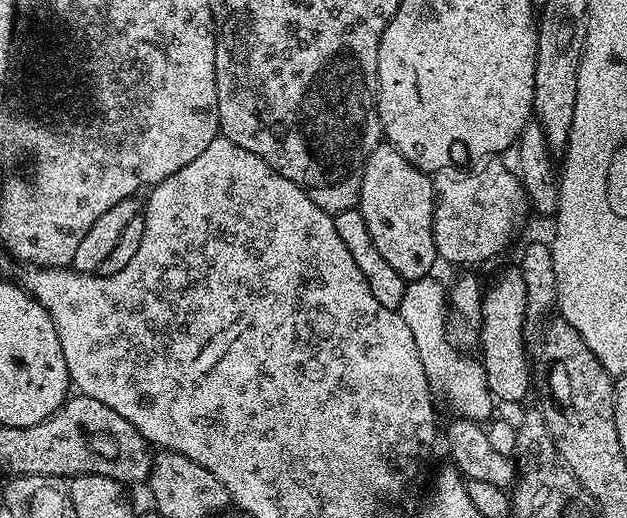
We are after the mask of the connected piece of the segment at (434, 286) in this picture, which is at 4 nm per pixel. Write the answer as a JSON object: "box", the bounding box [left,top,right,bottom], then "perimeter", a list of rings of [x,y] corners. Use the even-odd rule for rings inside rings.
{"box":[398,276,496,423],"perimeter":[[[437,276],[421,277],[406,282],[404,299],[398,308],[398,314],[408,323],[412,339],[416,339],[416,351],[420,351],[420,363],[424,363],[424,375],[431,390],[442,397],[455,409],[459,418],[486,423],[491,420],[496,400],[486,385],[485,371],[477,360],[465,357],[450,342],[446,334],[446,313],[448,314],[448,289],[437,281]]]}

